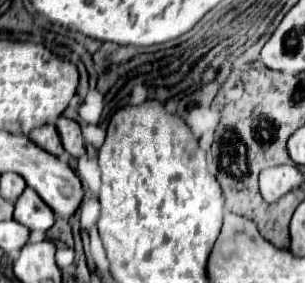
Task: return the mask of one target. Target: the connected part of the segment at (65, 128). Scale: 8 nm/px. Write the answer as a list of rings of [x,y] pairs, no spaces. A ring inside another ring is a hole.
[[[60,116],[58,122],[56,122],[56,128],[58,128],[58,132],[60,132],[64,150],[66,150],[70,156],[74,156],[74,158],[86,156],[86,148],[84,148],[84,142],[82,142],[82,132],[80,132],[80,124],[78,124],[78,122]]]

